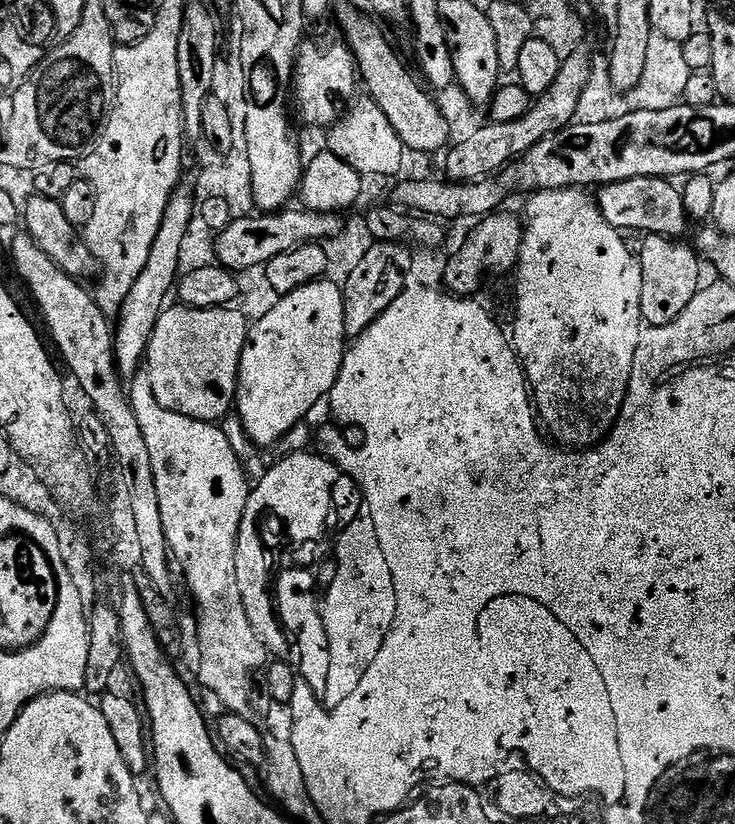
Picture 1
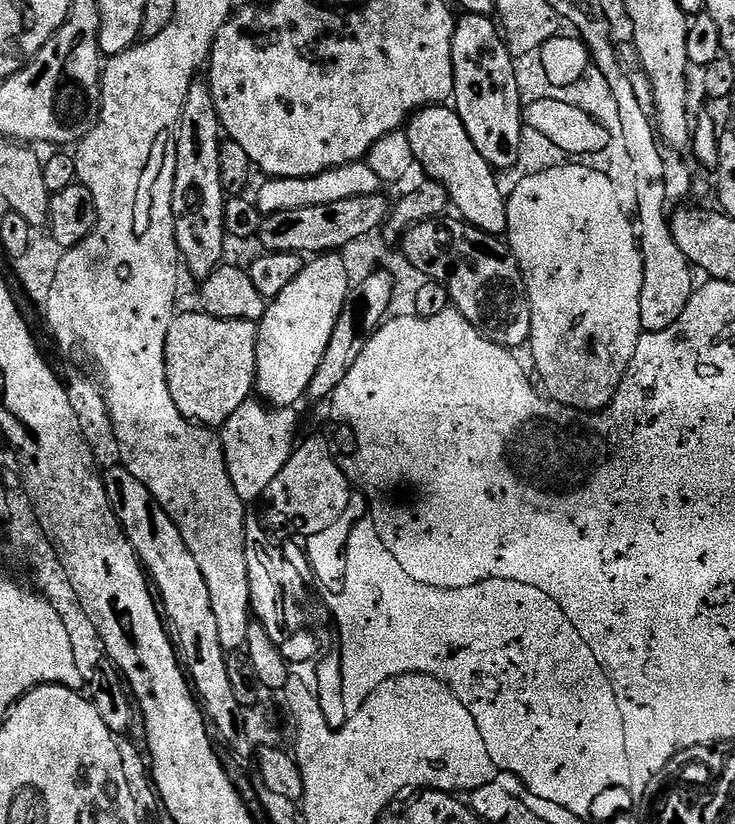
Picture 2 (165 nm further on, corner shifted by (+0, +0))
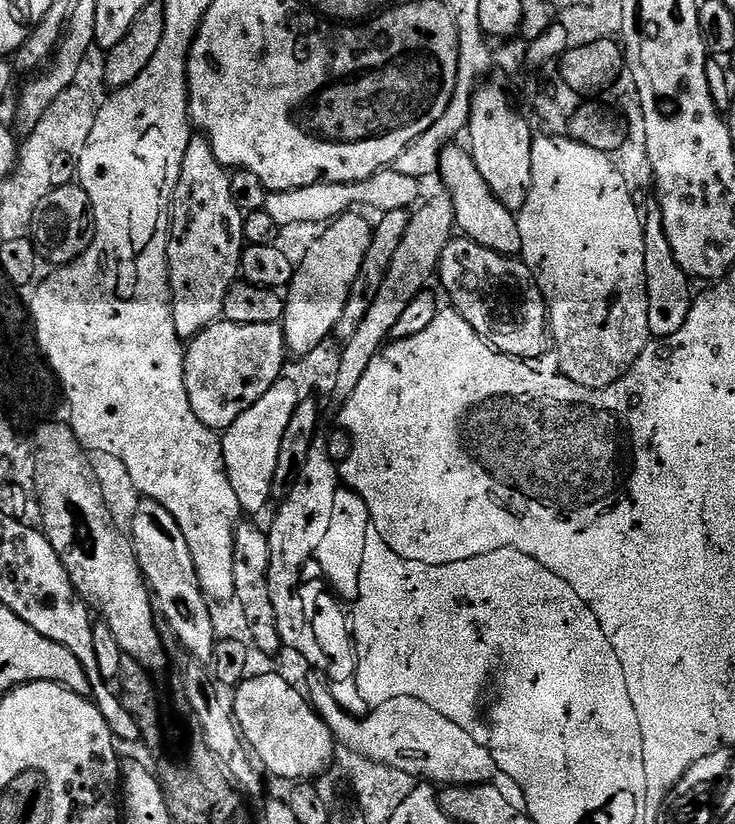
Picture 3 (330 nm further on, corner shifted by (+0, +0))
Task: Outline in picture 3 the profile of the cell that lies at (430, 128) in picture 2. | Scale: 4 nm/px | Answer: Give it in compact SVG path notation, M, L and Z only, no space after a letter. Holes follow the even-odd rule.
M449 143L447 148L440 152L439 179L444 179L443 191L452 198L456 228L467 239L478 242L478 246L486 246L486 250L494 250L503 256L520 256L522 234L517 213L508 212L498 198L492 196L490 186L486 186L486 178L478 174L478 166L474 166L474 158L467 147L459 143Z

